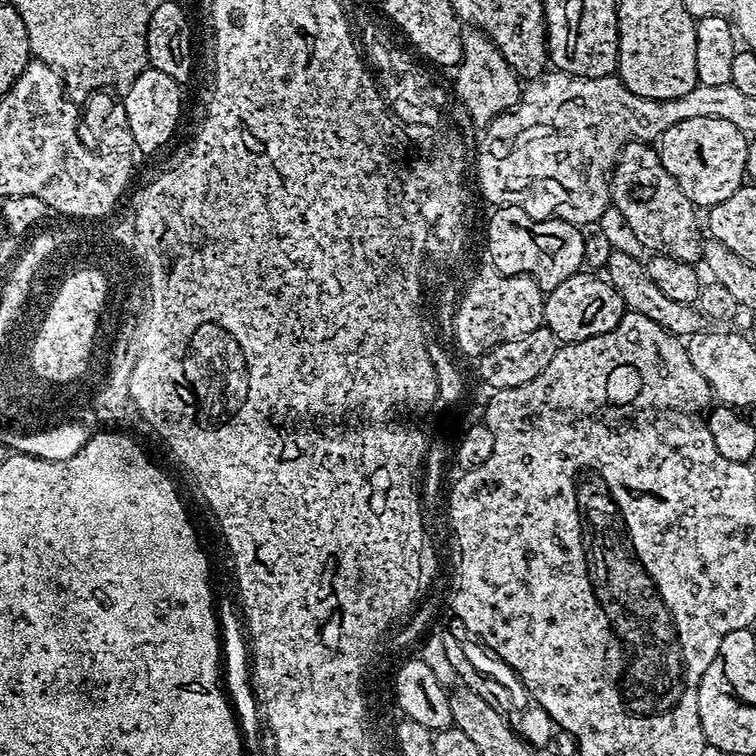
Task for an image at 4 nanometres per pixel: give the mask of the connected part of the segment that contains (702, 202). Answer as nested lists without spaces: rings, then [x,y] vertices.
[[[686,118],[667,128],[658,141],[662,166],[670,170],[674,182],[682,186],[682,194],[690,198],[697,209],[707,210],[718,202],[726,202],[745,183],[746,150],[749,137],[722,122],[722,118]]]

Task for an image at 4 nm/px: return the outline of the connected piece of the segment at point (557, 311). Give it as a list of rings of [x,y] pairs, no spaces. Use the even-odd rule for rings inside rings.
[[[581,270],[566,278],[566,282],[558,282],[558,286],[547,289],[543,327],[551,330],[560,344],[573,344],[614,330],[625,311],[624,299],[608,279],[603,275]]]

